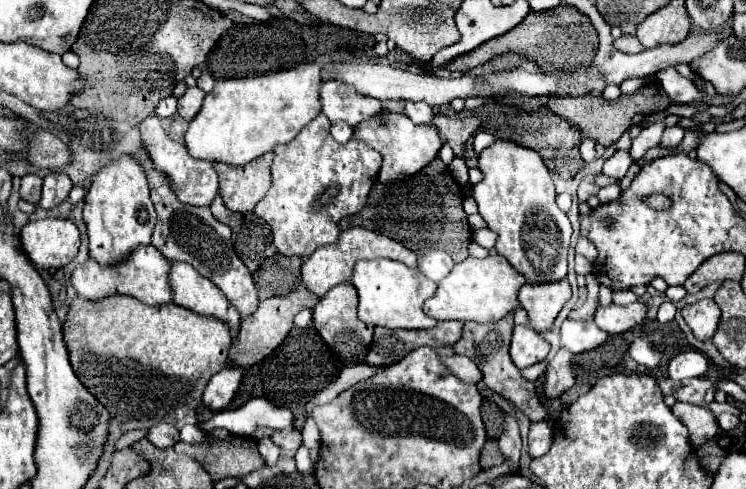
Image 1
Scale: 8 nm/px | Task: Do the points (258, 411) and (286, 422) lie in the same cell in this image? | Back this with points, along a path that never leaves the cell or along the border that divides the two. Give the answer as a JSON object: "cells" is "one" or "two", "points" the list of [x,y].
{"cells":"one","points":[[272,417]]}

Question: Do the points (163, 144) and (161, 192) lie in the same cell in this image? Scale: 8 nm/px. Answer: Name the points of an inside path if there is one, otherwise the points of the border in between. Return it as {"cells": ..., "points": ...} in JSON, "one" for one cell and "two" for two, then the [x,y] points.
{"cells":"two","points":[[146,158],[149,158],[153,165],[168,179],[169,185],[176,193],[178,200],[190,206],[209,207]]}

